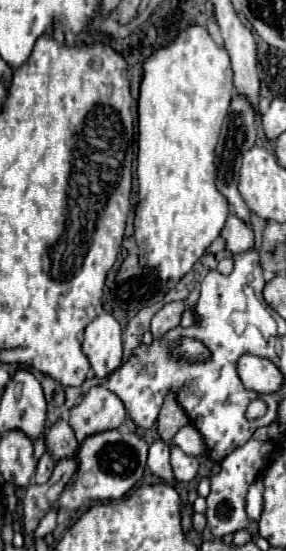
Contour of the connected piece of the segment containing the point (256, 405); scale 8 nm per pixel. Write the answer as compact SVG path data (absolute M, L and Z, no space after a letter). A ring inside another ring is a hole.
M255 399L250 402L246 410L246 417L248 419L256 419L265 415L267 406L261 399Z

